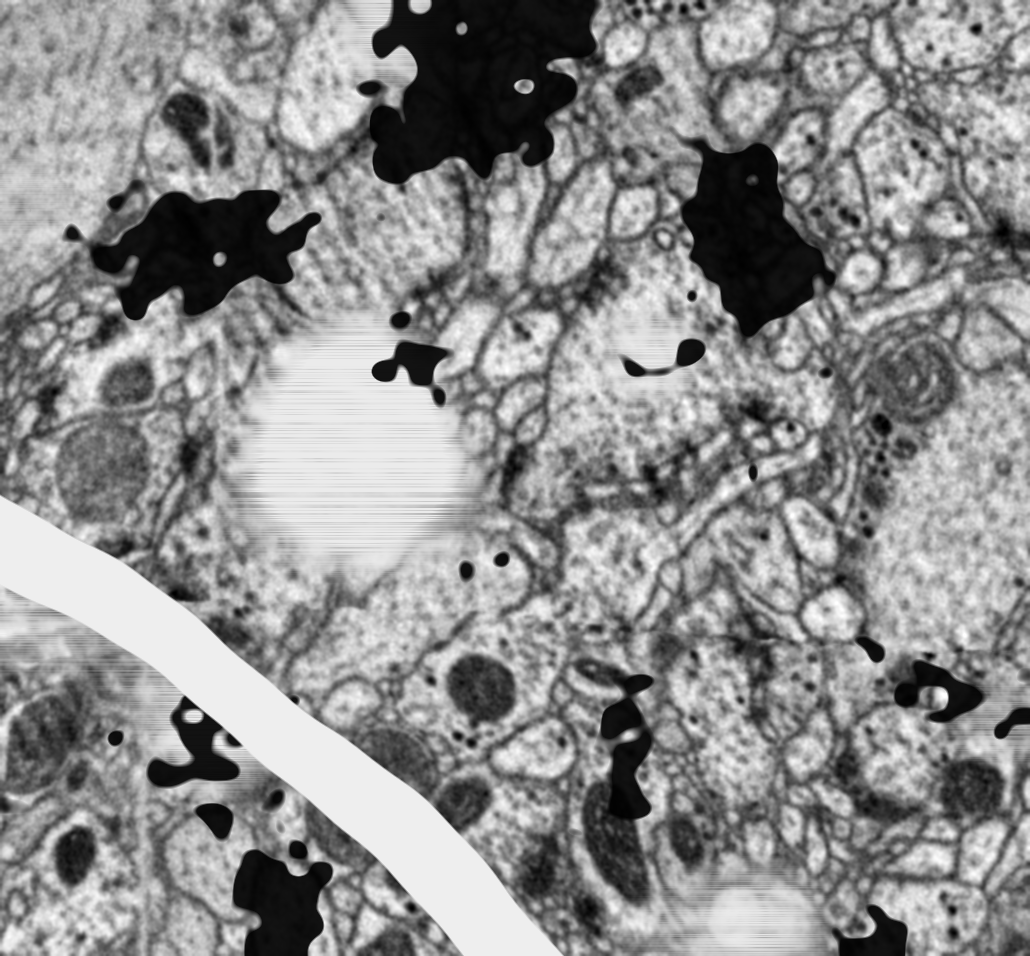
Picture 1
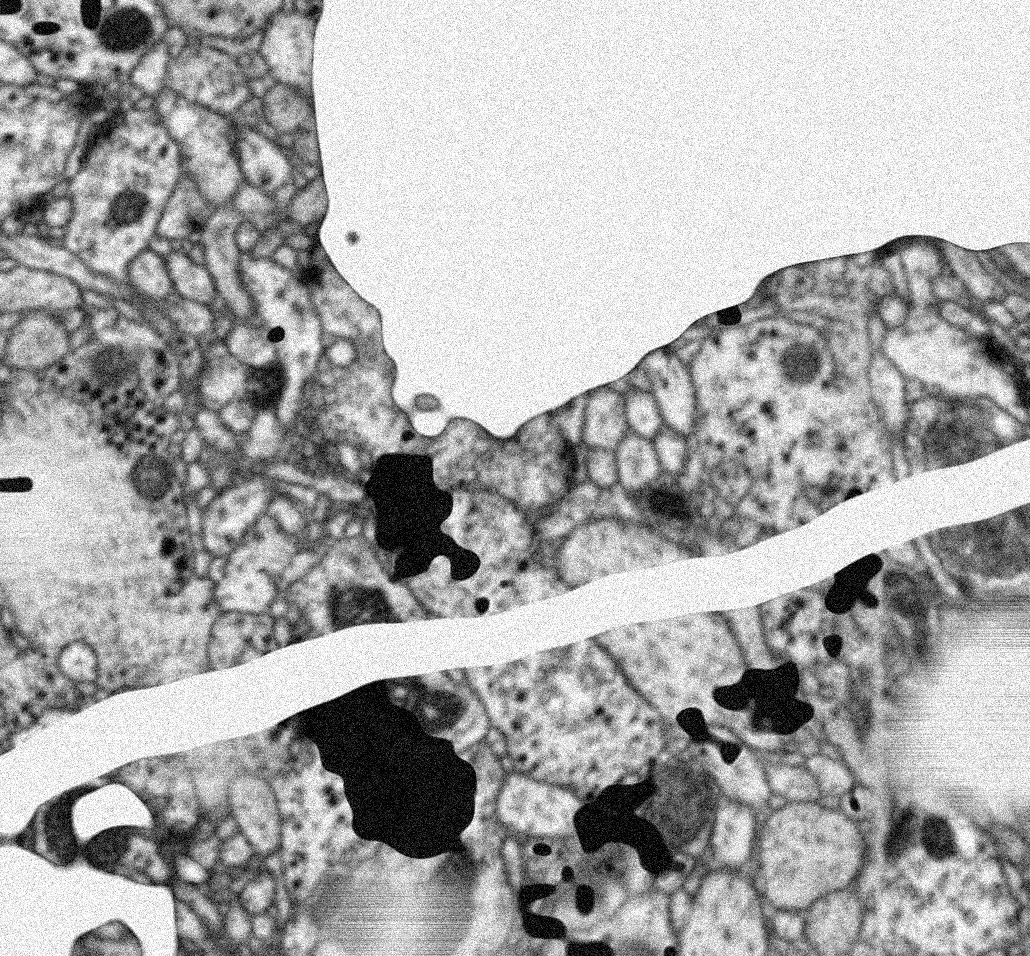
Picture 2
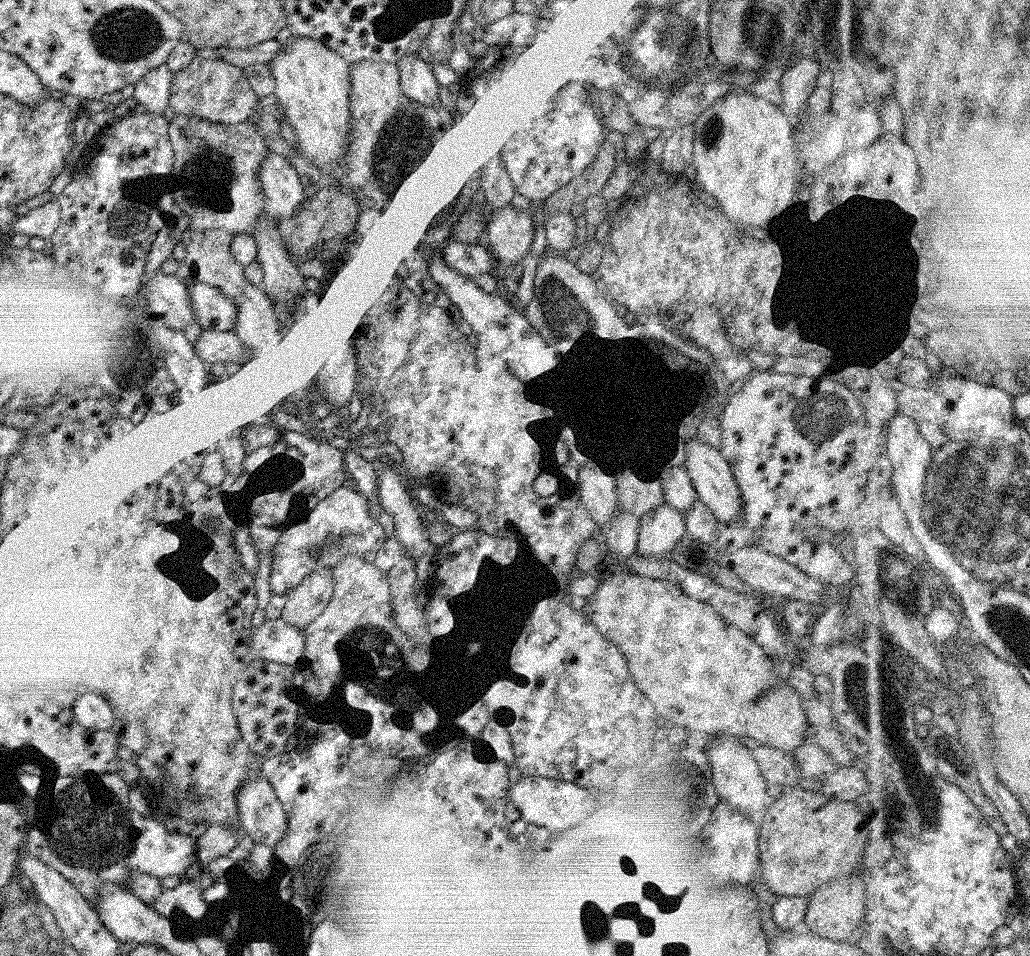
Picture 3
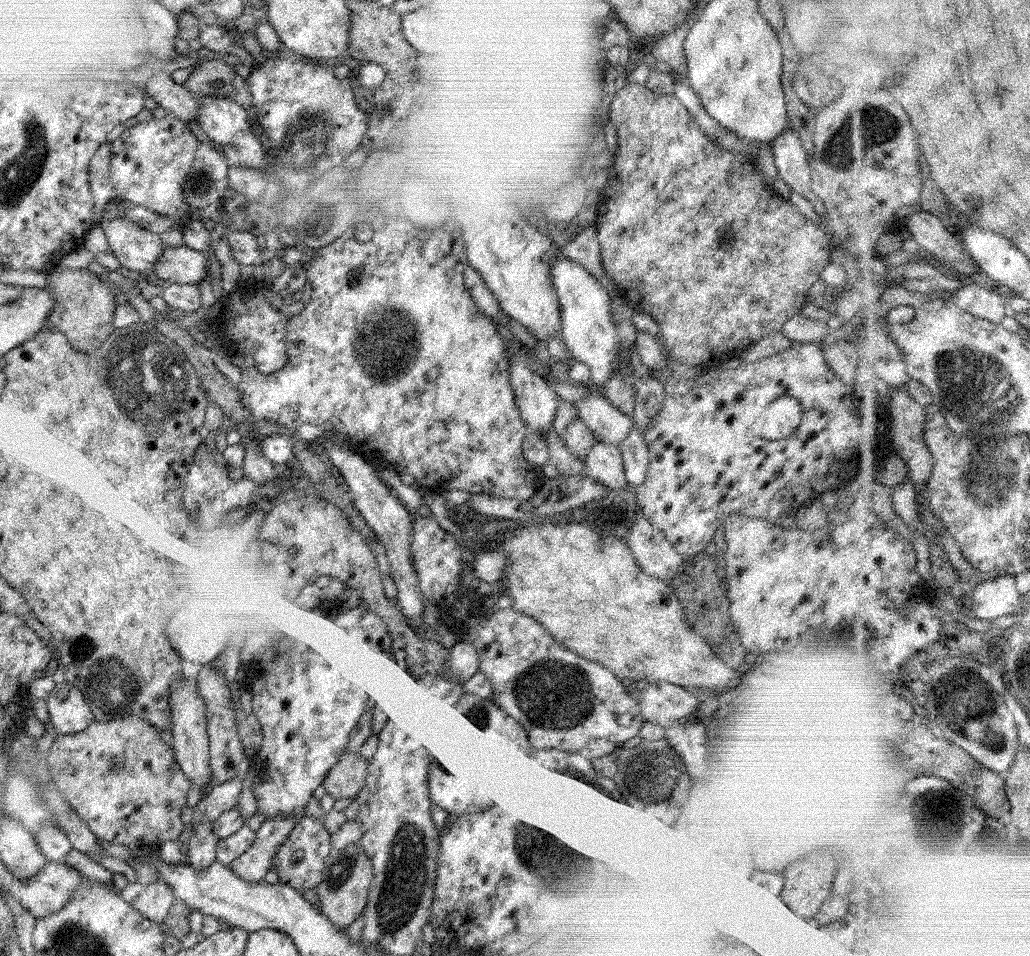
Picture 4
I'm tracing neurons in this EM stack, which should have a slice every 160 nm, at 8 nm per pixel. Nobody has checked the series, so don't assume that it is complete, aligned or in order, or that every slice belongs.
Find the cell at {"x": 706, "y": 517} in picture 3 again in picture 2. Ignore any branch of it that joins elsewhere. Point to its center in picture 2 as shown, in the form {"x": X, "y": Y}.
{"x": 671, "y": 450}

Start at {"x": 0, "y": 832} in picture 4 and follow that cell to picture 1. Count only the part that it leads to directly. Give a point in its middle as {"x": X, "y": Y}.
{"x": 979, "y": 848}

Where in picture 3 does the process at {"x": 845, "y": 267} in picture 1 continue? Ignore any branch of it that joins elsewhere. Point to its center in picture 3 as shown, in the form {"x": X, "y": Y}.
{"x": 214, "y": 311}

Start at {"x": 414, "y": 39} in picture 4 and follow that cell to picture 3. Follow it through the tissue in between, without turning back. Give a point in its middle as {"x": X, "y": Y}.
{"x": 417, "y": 80}

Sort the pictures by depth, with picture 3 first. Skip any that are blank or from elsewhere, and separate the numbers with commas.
3, 2, 1, 4

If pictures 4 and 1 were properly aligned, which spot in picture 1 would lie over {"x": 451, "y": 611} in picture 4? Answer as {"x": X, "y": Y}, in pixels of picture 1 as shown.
{"x": 611, "y": 608}

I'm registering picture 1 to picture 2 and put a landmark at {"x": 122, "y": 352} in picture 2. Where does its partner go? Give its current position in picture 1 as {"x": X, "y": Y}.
{"x": 903, "y": 369}

